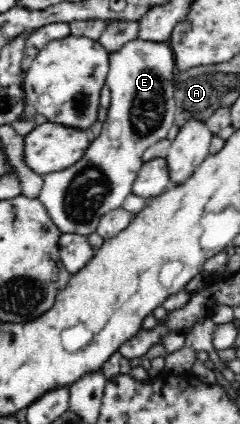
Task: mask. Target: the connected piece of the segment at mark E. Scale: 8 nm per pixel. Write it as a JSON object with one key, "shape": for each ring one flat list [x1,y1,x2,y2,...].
{"shape":[[131,40,131,42,127,42,119,51,112,52,108,56,110,62,110,69,108,70,108,75,106,76,106,83,110,89,111,102,108,107,107,119,104,121,101,130,101,134,95,137,94,140,90,142,88,149,85,151,85,154,73,165,67,168,63,168,57,172,50,172,42,175,43,186,40,190,38,199,43,203,43,207,45,207,45,211,47,211,47,215,51,217,51,222,55,224,59,230,61,230,61,234,76,234,81,236,89,237,90,234,96,232,97,227,99,226,99,220,108,212,112,210,117,210,121,208,123,202,125,202,125,198,129,196,132,192,132,183,137,178,137,174,139,169,141,168,144,160,142,159,143,153,147,148,153,146,157,141,162,141,167,138,167,132,171,130,171,126,174,124,175,112,176,112,176,103,175,98,173,96,173,92,175,92,175,75,174,73,177,71,175,66,175,59,173,58,173,52,171,52,170,46,166,43,155,43,155,42,146,42,145,40]]}

